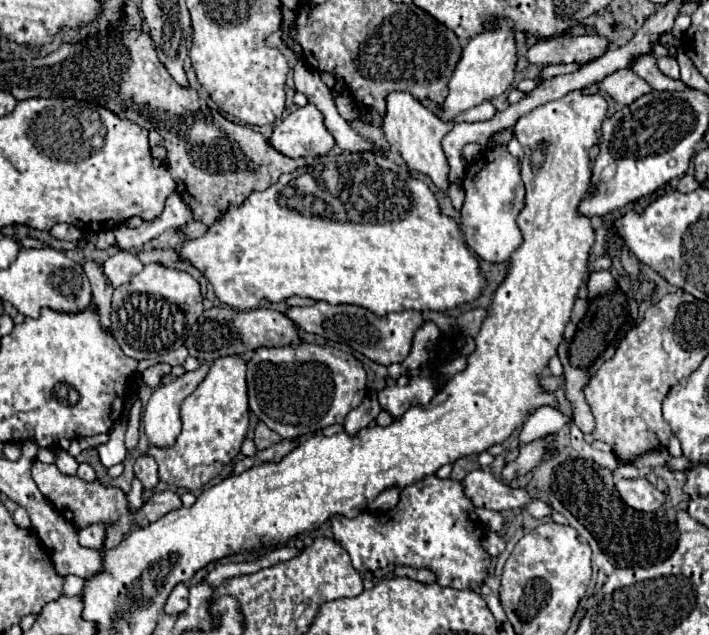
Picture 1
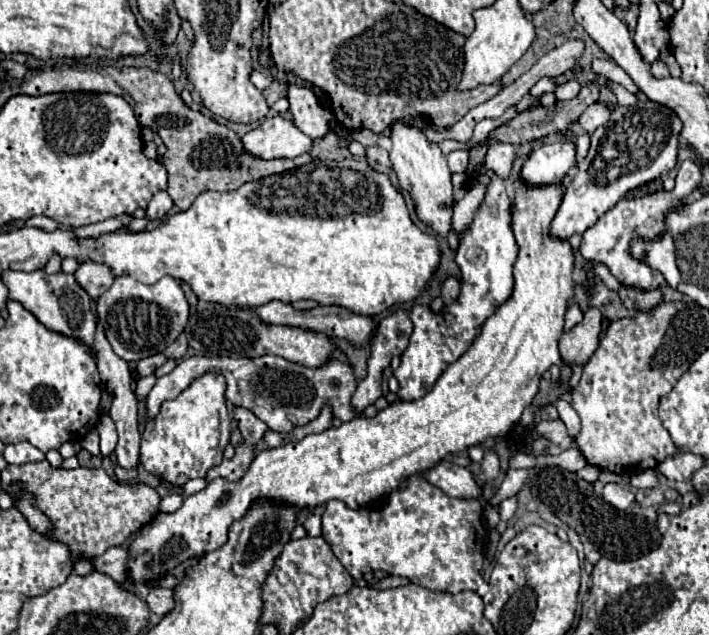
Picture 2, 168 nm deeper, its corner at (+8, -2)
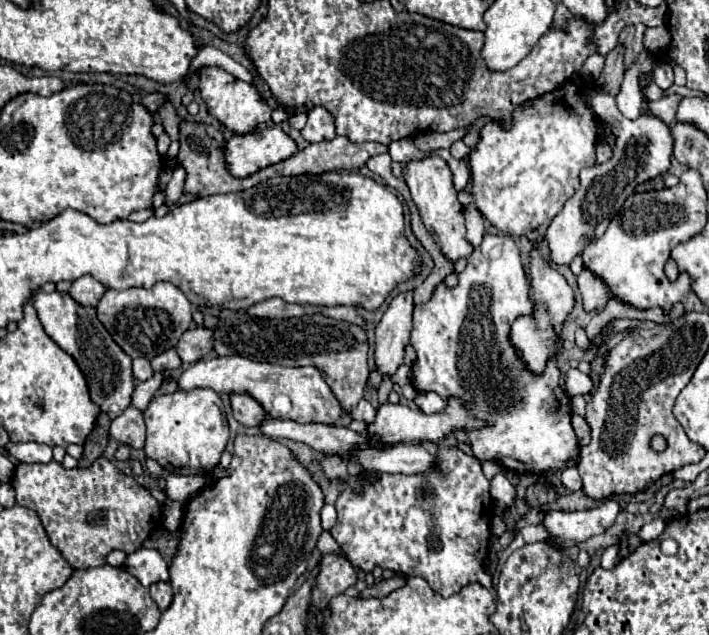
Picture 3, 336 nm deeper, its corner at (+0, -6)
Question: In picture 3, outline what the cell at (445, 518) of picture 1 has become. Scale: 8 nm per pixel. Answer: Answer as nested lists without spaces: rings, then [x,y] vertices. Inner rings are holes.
[[[439,448],[439,466],[431,474],[405,476],[405,474],[379,474],[375,480],[367,480],[363,494],[355,494],[349,486],[343,488],[337,502],[337,524],[331,536],[341,546],[347,560],[363,570],[373,572],[375,566],[393,570],[405,576],[419,576],[439,592],[441,596],[457,594],[463,586],[477,582],[487,590],[493,588],[491,576],[485,572],[485,558],[489,552],[489,522],[493,502],[489,496],[489,480],[483,476],[481,462],[467,456],[459,448]]]

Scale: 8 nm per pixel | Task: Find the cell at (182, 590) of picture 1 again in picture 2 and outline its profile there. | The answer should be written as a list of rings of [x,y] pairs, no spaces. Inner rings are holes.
[[[149,588],[147,596],[145,596],[145,602],[149,604],[149,608],[151,608],[157,616],[163,616],[163,614],[167,614],[167,610],[171,610],[171,606],[175,604],[175,600],[173,600],[173,590],[167,590],[167,588]]]

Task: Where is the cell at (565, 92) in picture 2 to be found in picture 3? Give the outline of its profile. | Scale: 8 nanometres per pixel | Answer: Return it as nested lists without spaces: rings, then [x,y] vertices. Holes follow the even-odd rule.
[[[595,88],[586,90],[585,102],[587,106],[593,108],[597,116],[607,120],[609,126],[613,128],[615,148],[613,148],[613,156],[607,162],[581,170],[579,190],[567,200],[563,210],[553,218],[551,226],[547,228],[545,238],[549,242],[553,264],[571,264],[571,260],[577,254],[581,254],[589,242],[593,242],[607,230],[607,224],[621,210],[627,196],[633,194],[635,186],[665,174],[671,168],[671,158],[673,158],[671,128],[657,116],[641,114],[637,120],[627,120],[615,108],[615,98]]]

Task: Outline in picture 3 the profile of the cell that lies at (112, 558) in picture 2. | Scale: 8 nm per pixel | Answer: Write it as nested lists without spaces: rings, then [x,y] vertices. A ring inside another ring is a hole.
[[[139,548],[125,558],[123,566],[143,586],[151,586],[155,582],[169,582],[169,570],[157,550]]]

